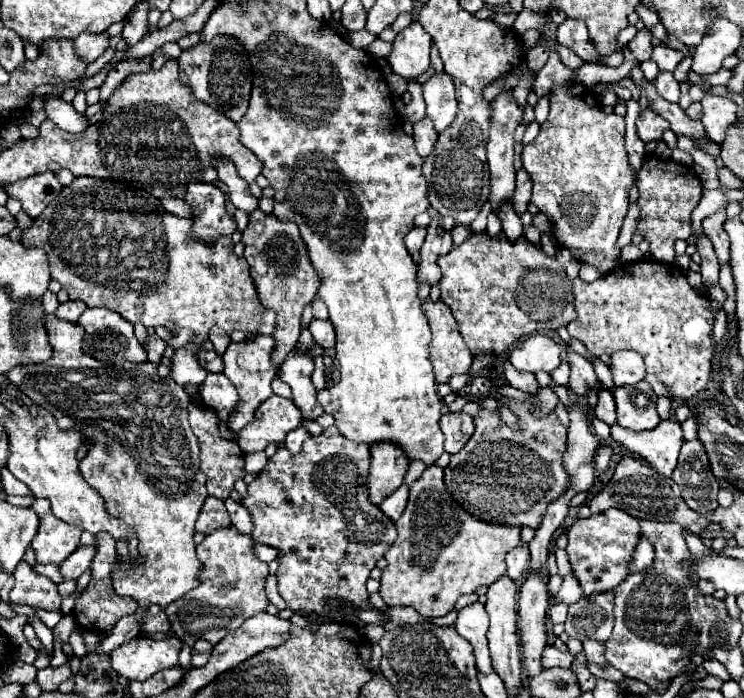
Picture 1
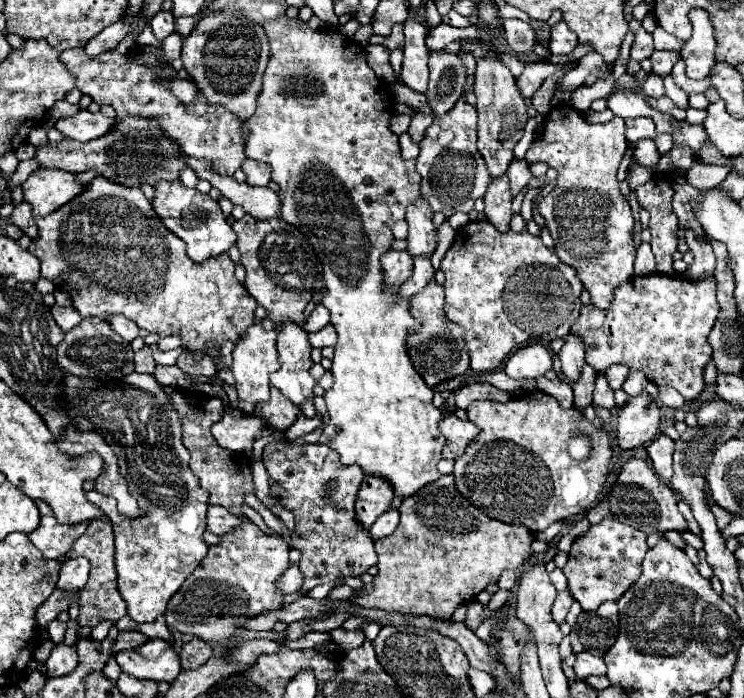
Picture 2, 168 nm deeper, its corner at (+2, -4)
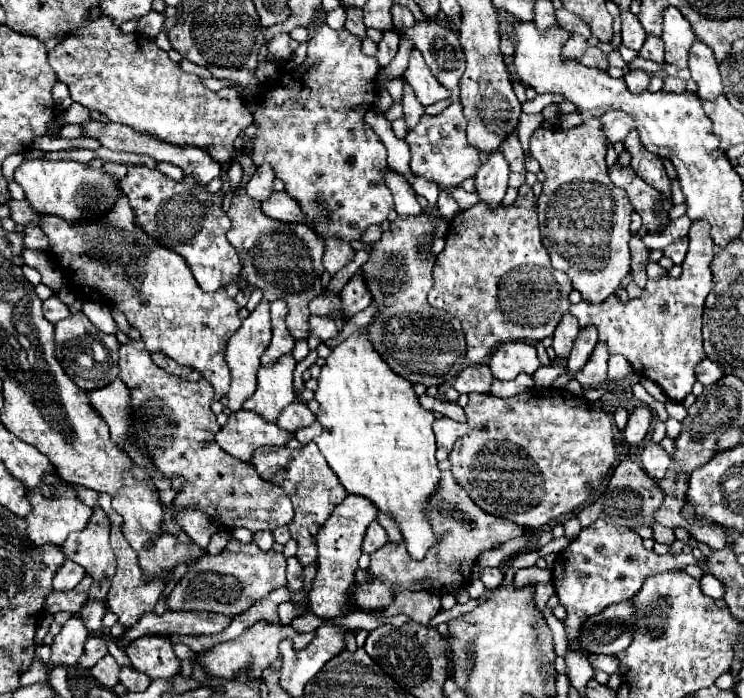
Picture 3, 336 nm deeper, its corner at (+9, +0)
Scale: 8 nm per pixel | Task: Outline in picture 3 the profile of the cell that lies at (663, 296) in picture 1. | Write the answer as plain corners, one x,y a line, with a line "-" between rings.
694,221
690,227
690,247
686,253
686,259
682,263
682,275
678,279
672,279
668,275
660,277
660,279
648,279
646,287
642,289
642,295
636,299
628,299
628,301
620,301
616,295
610,295
604,303
592,305
586,301
580,301
578,305
570,305
570,315
574,315
580,321
580,327
596,327
598,335
602,343
608,345
608,353
620,353
624,355
630,365
634,367
634,371
640,377
648,377
652,379
656,385
660,385
664,389
664,393
672,399
672,401
682,401
690,391
692,385
696,381
696,373
694,367
706,359
704,347
702,347
702,309
704,309
704,299
712,289
712,273
710,273
710,263
714,259
714,243
708,231
708,223
704,221

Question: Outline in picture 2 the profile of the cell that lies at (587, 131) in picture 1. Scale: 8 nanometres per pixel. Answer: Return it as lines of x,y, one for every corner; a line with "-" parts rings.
561,105
549,113
543,133
535,137
535,141
531,143
525,155
529,163
545,161
549,167
553,167
559,173
557,187
547,197
543,197
543,201
537,207
545,219
545,227
549,229
555,241
557,257
561,259
561,263
571,265
577,271
579,279
583,281
585,289
591,295
591,303
599,309
607,309
613,301
613,291
633,279
633,261
635,261
633,225
635,221
633,221
629,201
621,195
619,181
617,181
617,167
623,159
625,149
627,149
625,121
621,117
613,117
609,123
589,125
581,117
581,113
577,113
573,107

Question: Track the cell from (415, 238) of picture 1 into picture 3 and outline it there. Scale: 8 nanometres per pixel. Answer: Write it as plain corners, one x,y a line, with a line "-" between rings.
358,271
358,273
346,283
346,287
342,289
340,297
342,297
342,305
344,305
342,311
344,311
346,317
356,315
358,311
366,309
366,307
372,303
372,293
368,291
368,285
364,283
362,271

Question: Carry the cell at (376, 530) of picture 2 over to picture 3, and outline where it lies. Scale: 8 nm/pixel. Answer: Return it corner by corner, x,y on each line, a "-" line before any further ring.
372,521
366,529
366,535
364,535
364,543
362,543
362,551
364,553
372,553
376,549
380,549
382,545
388,543
388,535
384,531
384,527
378,523
378,521

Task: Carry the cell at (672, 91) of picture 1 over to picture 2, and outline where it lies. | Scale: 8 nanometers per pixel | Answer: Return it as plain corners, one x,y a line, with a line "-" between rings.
655,73
647,75
647,79
645,79
643,85
641,85
641,91
643,91
643,95
653,97
653,99
661,97
661,95
665,93
665,89
663,89
663,79
661,79
659,75
655,75

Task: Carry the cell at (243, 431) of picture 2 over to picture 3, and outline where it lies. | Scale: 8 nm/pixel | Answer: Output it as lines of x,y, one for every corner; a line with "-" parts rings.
240,409
228,415
228,423
216,433
216,443
240,461
248,461
250,455
262,445
282,447
292,433
280,429
276,423
266,423
260,415

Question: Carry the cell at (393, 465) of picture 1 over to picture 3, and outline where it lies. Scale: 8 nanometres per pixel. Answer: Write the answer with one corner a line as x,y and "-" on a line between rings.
348,495
330,515
328,523
318,531
318,573
312,583
312,591
308,593
310,611
322,619
332,619
350,613
348,589
354,583
354,571
358,569
358,557
362,555
362,539
366,527
376,519
378,511
368,503
368,499
360,499
360,495

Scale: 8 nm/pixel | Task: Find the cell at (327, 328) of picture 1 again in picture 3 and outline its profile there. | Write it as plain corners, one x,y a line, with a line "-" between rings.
312,315
310,317
310,333
320,337
320,341
328,341
332,337
336,337
338,329
336,329
336,323
328,317
316,317

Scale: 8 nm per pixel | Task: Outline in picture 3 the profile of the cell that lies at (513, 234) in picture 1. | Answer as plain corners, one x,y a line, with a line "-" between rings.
500,151
484,157
484,163
480,167
480,171
476,173
476,193
480,195
480,201
484,201
484,205
488,205
488,209
496,209
508,189
508,163
502,157

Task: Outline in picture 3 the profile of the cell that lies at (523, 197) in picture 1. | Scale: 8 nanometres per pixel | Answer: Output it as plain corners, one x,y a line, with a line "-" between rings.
516,131
504,141
504,145
500,145
500,151
502,151
502,155
506,157
506,161
508,161
512,173
526,173
526,167
524,167
526,155
524,155
524,151
522,151
522,147
520,147
520,141
518,141

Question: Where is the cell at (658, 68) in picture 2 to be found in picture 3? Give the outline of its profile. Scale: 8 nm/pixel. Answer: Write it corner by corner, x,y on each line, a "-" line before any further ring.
648,35
646,37
646,43
642,45
640,49
640,57
644,59
650,59
654,63
664,63
664,41
660,37
654,37
654,35

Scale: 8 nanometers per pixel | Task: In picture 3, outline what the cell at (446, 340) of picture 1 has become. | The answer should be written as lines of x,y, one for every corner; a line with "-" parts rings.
410,215
410,217
398,217
390,227
382,233
382,239
372,245
370,259
362,265
366,285
372,293
374,303
378,305
378,315
368,325
368,333
372,339
372,345
382,355
382,359
404,379
410,383
422,383
426,387
430,385
444,385
452,381
464,367
466,367
466,343
464,333
460,327
460,321
440,309
434,309
428,305
428,291
432,289
432,265
434,255
430,253
432,243
432,231
434,223
422,215

